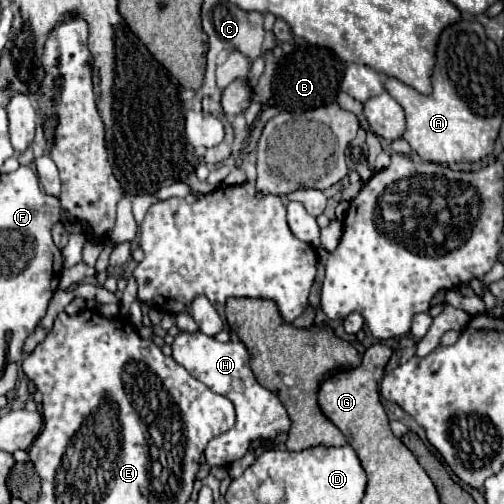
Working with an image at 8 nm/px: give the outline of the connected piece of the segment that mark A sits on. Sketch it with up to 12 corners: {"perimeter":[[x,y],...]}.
{"perimeter":[[477,20],[443,30],[433,94],[395,78],[427,162],[479,162],[503,120],[499,52]]}

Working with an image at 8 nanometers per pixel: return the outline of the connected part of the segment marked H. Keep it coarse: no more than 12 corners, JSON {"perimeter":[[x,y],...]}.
{"perimeter":[[179,332],[173,358],[227,396],[235,426],[205,448],[229,466],[257,440],[289,432],[281,400],[263,388],[243,342]]}

